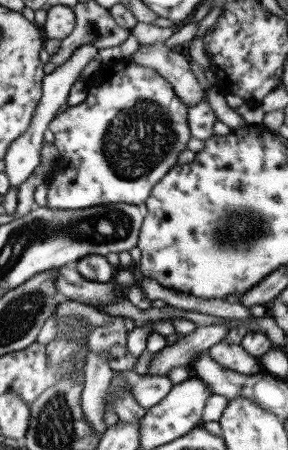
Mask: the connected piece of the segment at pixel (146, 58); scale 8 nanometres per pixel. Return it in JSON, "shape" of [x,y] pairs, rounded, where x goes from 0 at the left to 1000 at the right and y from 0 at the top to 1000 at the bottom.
{"shape":[[[569,93],[483,98],[441,133],[521,149],[545,167],[563,169],[646,238],[670,238],[712,218],[708,202],[688,193],[660,158],[646,127],[576,107]]]}

